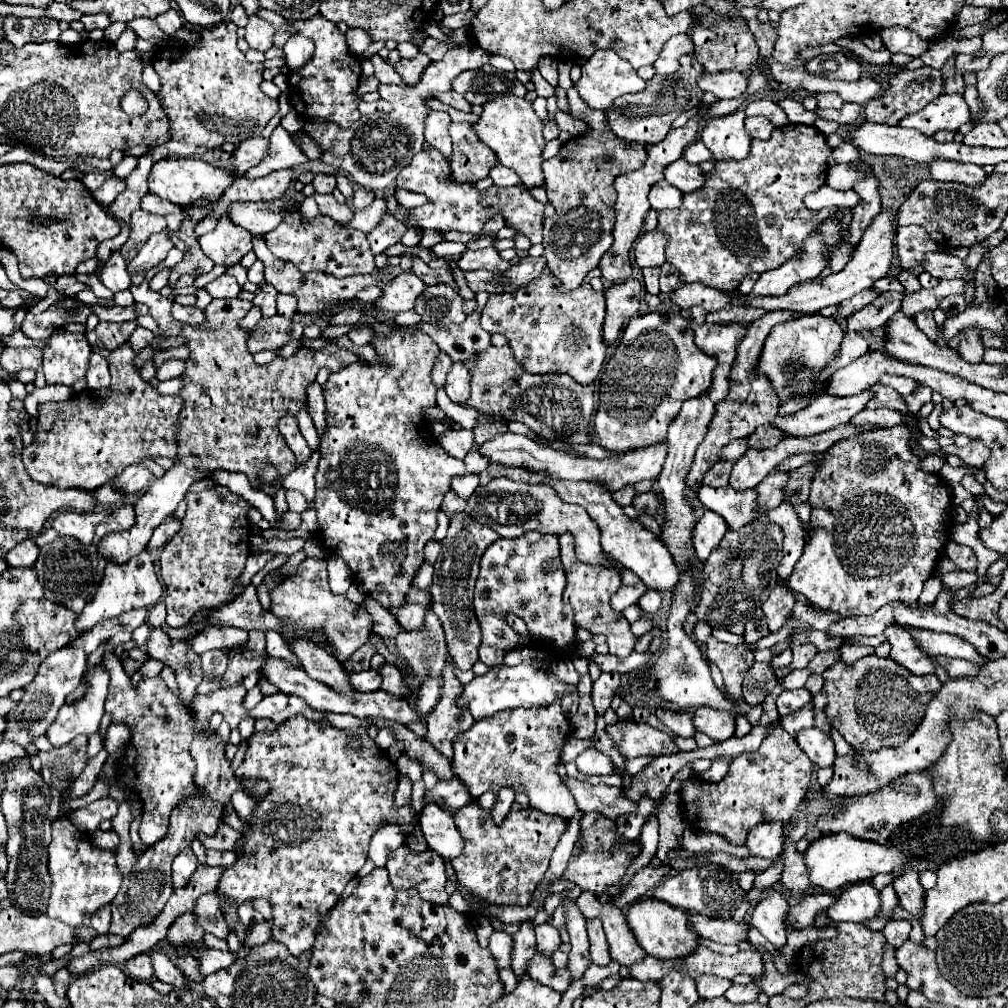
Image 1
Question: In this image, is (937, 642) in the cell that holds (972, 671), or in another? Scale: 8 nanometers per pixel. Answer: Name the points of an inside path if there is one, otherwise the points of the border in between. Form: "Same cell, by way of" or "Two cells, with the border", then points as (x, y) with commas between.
Two cells, with the border (935, 658), (938, 658), (940, 655), (943, 655), (947, 658), (967, 659), (968, 661), (971, 661), (972, 663), (981, 666)

